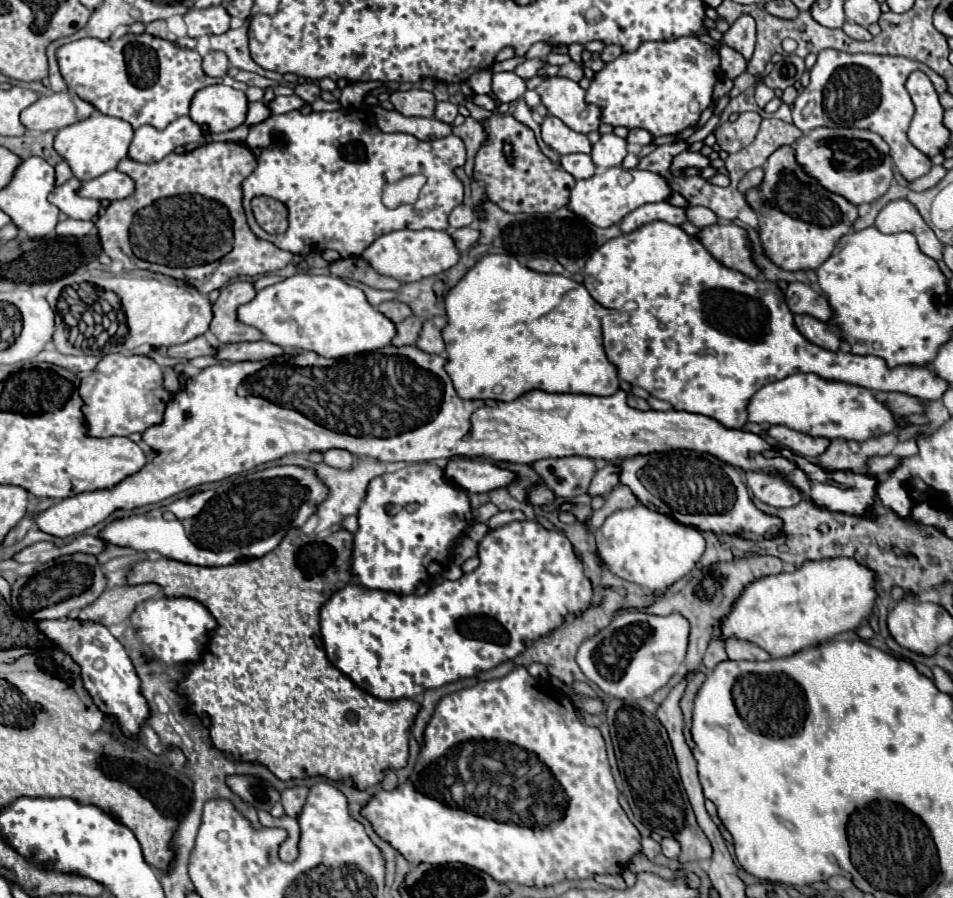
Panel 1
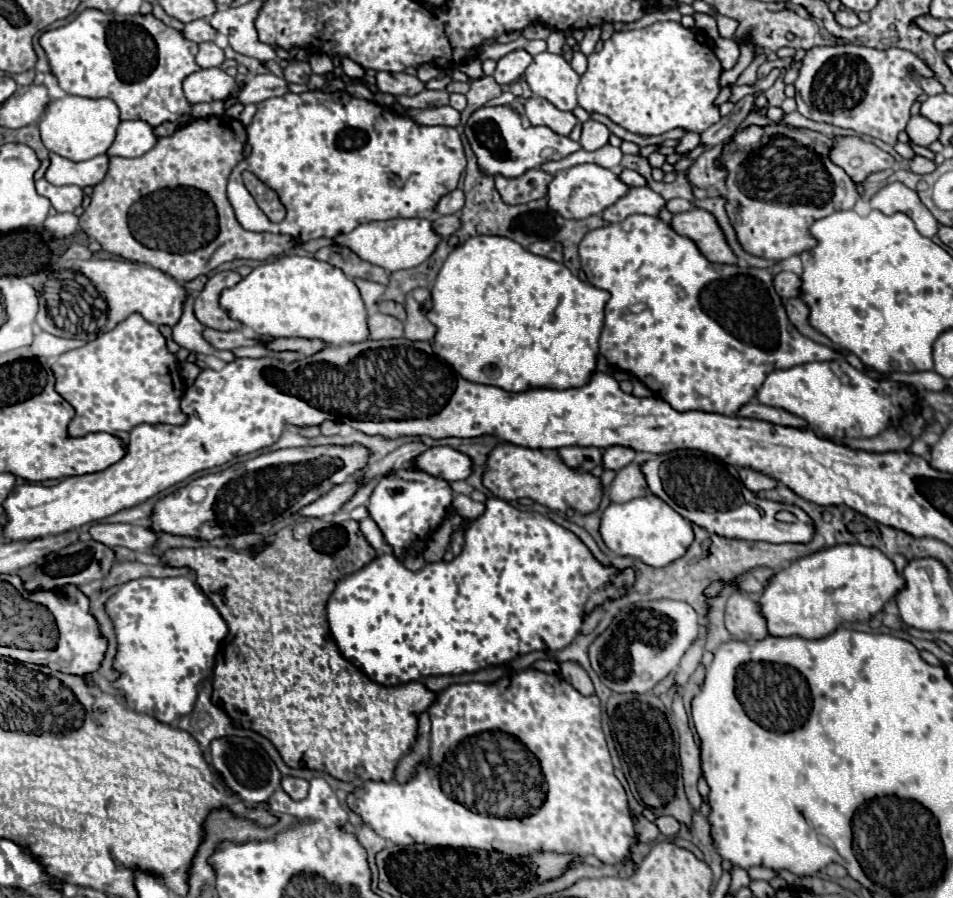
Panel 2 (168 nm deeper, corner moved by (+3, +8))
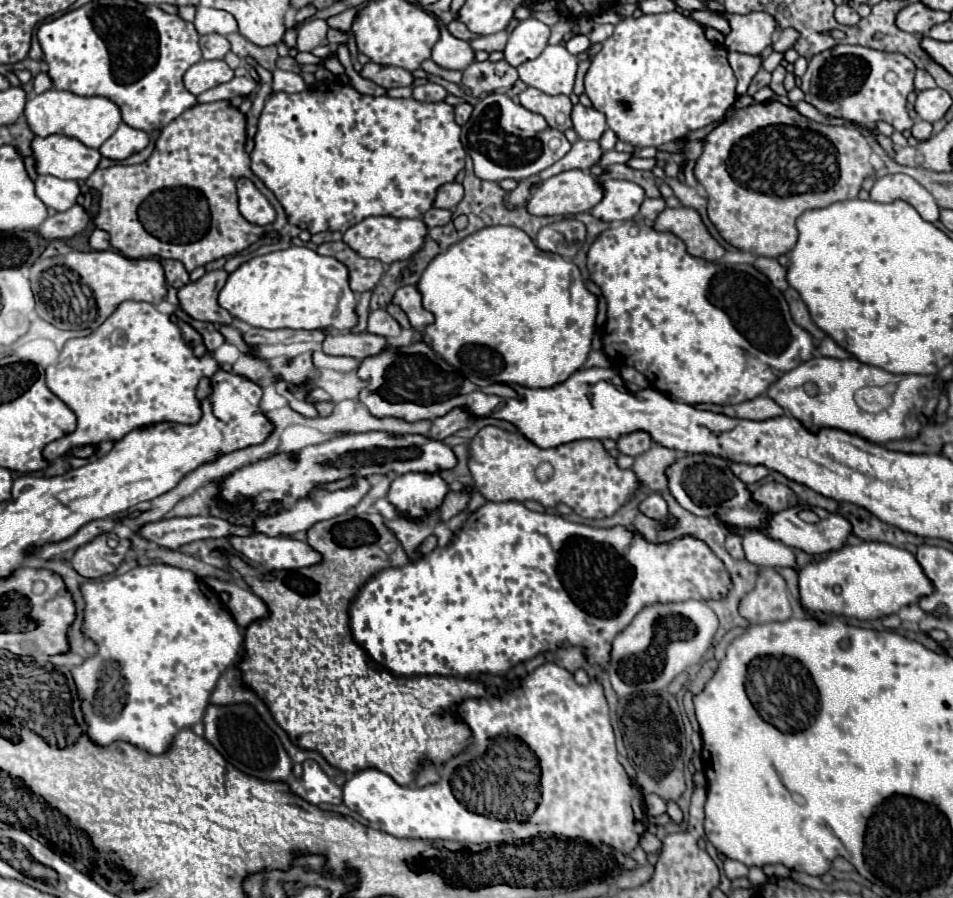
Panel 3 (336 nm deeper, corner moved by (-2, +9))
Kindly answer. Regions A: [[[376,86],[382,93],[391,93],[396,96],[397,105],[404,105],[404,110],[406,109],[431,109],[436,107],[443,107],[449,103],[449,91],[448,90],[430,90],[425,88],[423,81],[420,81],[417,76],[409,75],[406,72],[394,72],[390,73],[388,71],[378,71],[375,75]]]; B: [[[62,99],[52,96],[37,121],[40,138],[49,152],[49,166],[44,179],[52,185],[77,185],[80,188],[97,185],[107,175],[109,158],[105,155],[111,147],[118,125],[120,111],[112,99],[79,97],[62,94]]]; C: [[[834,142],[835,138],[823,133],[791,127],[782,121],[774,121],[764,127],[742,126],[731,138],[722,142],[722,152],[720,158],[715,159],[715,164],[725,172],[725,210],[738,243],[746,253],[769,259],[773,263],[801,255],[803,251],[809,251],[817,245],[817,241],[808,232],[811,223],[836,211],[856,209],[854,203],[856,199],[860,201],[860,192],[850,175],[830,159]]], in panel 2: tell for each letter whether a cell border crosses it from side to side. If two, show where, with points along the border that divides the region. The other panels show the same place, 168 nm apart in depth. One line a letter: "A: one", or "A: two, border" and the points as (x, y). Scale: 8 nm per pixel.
A: two, border (425, 88), (415, 94), (398, 94), (396, 96)
B: two, border (49, 152), (55, 152), (76, 161), (92, 158), (97, 154), (104, 154)
C: one

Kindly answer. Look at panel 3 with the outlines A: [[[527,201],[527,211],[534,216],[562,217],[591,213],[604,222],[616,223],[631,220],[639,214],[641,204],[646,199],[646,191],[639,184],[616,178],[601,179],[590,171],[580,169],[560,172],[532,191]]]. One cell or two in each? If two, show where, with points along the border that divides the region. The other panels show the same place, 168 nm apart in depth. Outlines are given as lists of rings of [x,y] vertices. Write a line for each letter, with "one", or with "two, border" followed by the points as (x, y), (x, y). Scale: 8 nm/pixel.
A: two, border (602, 179), (600, 183), (604, 188), (604, 195), (590, 212)

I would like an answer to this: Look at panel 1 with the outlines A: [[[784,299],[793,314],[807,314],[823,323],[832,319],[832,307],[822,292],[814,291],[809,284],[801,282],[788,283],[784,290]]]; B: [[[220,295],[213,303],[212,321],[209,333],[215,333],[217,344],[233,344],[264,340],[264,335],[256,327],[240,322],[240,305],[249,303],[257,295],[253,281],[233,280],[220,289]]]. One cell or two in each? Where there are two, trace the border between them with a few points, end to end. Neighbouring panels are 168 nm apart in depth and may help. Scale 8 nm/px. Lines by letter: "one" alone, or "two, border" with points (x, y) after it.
A: one
B: one

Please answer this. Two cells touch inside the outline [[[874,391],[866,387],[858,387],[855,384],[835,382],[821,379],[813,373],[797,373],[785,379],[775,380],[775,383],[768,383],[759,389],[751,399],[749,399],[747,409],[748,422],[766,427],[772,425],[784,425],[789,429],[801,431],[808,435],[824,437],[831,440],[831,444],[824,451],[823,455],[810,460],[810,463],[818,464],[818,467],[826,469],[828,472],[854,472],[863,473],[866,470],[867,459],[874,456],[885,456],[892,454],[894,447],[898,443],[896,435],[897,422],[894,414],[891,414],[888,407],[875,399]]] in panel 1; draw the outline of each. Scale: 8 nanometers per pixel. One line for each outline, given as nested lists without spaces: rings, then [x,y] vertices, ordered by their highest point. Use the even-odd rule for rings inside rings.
[[[797,373],[759,389],[749,399],[746,407],[747,420],[766,427],[784,425],[789,429],[829,440],[841,438],[866,441],[892,433],[898,427],[894,414],[875,399],[873,393],[871,389],[855,384],[821,379],[813,373]]]
[[[895,431],[866,439],[866,441],[837,438],[831,440],[831,444],[823,455],[810,460],[810,463],[818,464],[818,467],[828,472],[863,473],[866,470],[867,459],[877,455],[892,454],[897,443],[898,438]]]

